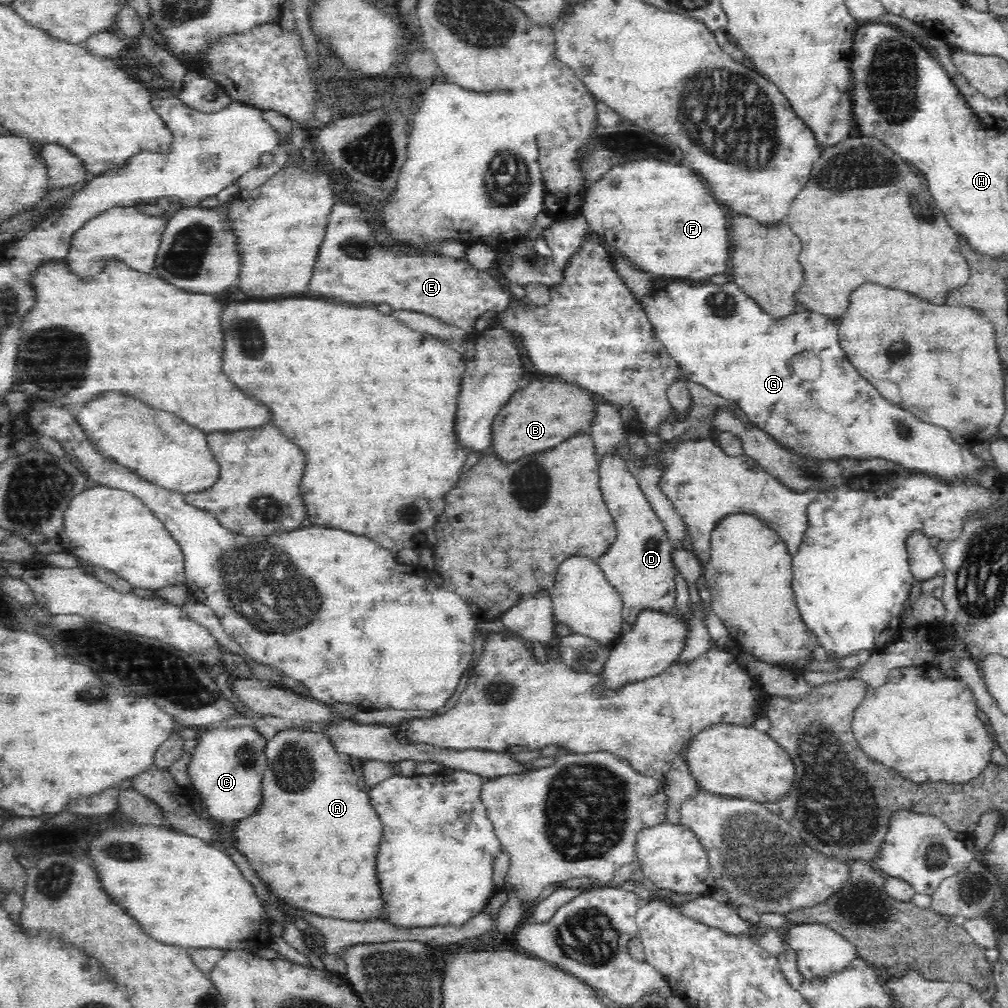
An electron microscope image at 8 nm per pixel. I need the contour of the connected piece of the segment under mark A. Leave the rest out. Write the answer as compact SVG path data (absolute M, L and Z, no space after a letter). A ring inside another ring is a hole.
M297 727L286 728L270 738L266 756L258 810L232 826L238 852L250 862L254 874L278 900L282 900L286 908L300 908L316 916L345 921L374 919L383 907L374 874L374 858L378 854L382 824L370 804L361 761L336 752L326 734ZM348 858L354 860L358 868L352 874L342 874L338 866Z

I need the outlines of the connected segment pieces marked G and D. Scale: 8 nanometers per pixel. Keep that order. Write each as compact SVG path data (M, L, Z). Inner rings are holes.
M672 282L652 290L652 294L640 304L648 313L655 335L681 368L683 378L702 384L710 392L736 402L754 426L767 432L786 450L804 454L804 458L819 462L836 458L886 458L945 480L962 479L980 473L984 465L982 459L972 453L970 445L958 444L946 429L922 422L912 412L886 402L880 392L866 378L862 378L852 362L846 360L838 340L839 328L825 314L798 309L794 313L782 315L782 318L774 317L750 295L742 292L735 282L728 282L724 286ZM798 354L802 354L802 358L814 358L814 366L818 364L822 374L818 376L816 372L814 380L808 378L804 364L794 360Z
M606 454L599 463L599 485L617 536L614 544L595 560L623 600L622 618L633 625L644 610L670 614L675 610L677 586L673 548L664 525L654 512L636 477L624 467L619 454Z

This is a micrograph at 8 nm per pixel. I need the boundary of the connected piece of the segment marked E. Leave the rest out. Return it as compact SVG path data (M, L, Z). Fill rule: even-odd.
M334 204L332 210L330 210L330 216L328 216L328 226L326 226L326 234L324 234L324 240L320 244L320 250L318 250L318 256L316 256L316 262L314 262L314 272L312 272L312 278L308 283L308 294L314 296L314 298L328 298L328 300L338 300L338 302L346 302L346 304L362 304L362 302L376 302L376 304L390 304L391 308L398 308L398 310L413 310L414 312L422 312L424 314L430 314L438 317L440 320L453 324L457 328L467 333L482 332L486 330L490 325L494 323L497 315L504 312L512 302L512 296L504 289L504 285L501 280L493 279L492 275L488 273L488 270L476 270L473 266L470 266L466 260L446 260L446 256L414 256L414 252L398 252L398 250L384 250L382 242L377 241L374 237L374 232L370 232L372 228L366 226L366 222L369 218L362 216L362 212L367 211L358 205L350 206L350 204Z

